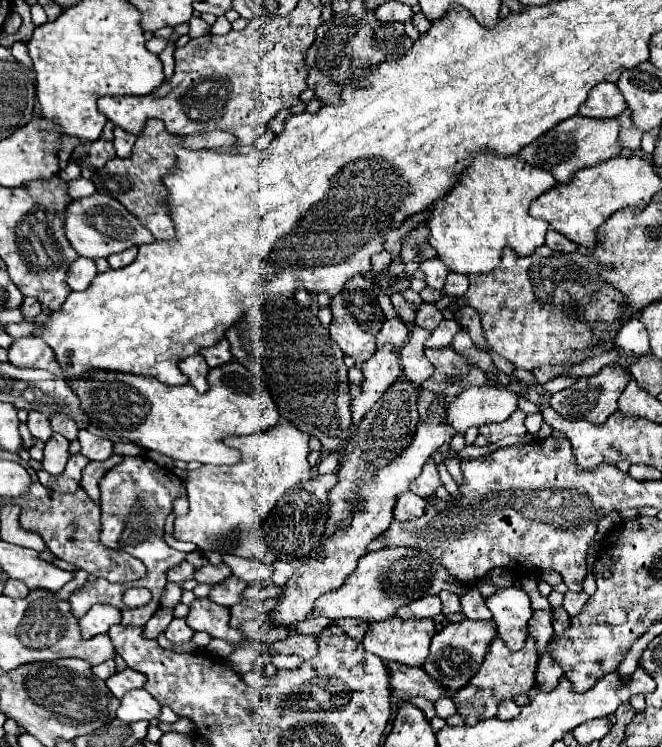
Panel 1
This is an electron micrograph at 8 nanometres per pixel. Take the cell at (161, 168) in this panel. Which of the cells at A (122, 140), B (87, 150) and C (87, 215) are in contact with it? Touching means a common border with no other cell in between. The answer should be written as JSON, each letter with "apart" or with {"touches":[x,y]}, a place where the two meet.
{"A":{"touches":[131,151]},"B":{"touches":[105,163]},"C":{"touches":[129,211]}}

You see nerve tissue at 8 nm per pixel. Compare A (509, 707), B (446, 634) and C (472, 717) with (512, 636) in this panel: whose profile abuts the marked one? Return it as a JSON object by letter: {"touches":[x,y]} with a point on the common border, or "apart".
{"A":"apart","B":{"touches":[495,626]},"C":{"touches":[510,648]}}

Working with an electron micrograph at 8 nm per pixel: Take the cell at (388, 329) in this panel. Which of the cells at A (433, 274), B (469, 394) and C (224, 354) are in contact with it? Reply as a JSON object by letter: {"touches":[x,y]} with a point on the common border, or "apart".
{"A":"apart","B":"apart","C":"apart"}

